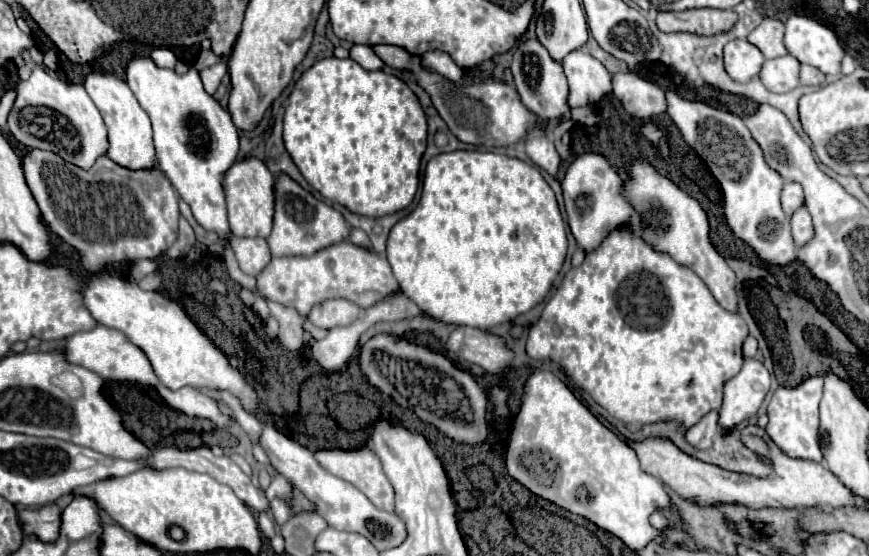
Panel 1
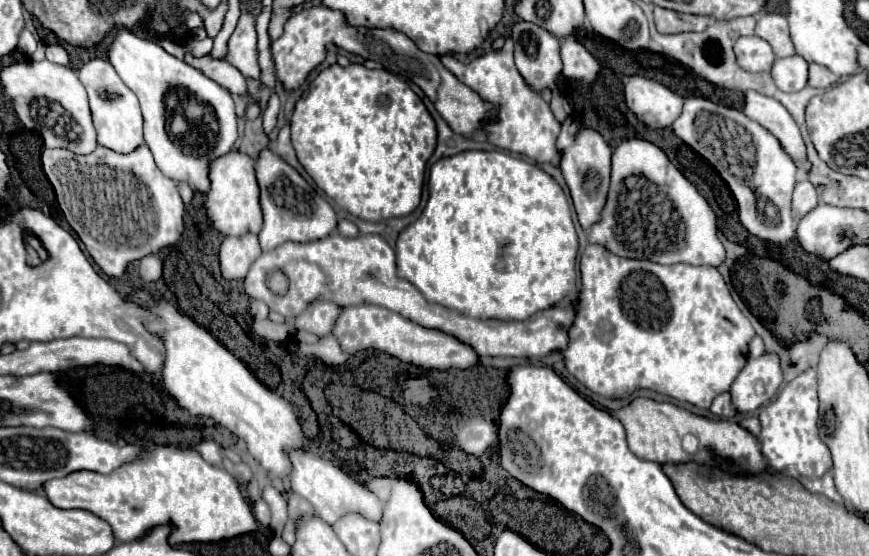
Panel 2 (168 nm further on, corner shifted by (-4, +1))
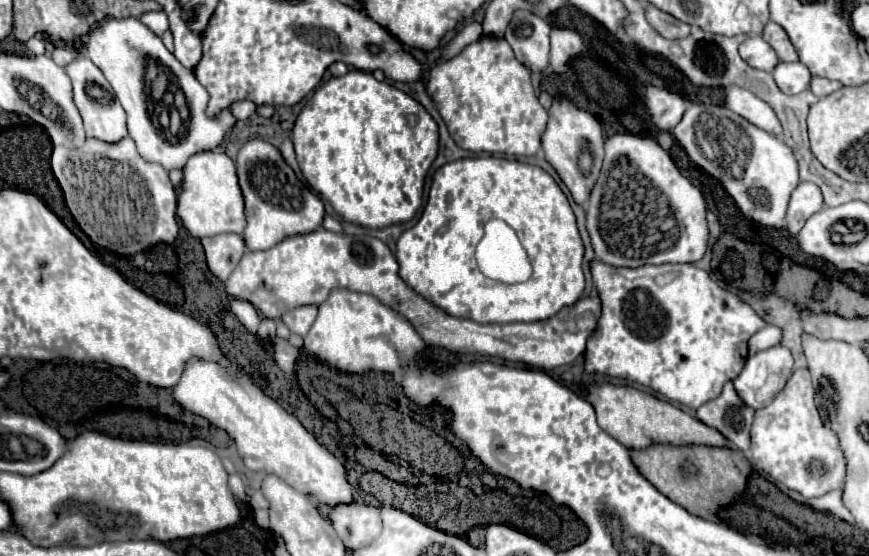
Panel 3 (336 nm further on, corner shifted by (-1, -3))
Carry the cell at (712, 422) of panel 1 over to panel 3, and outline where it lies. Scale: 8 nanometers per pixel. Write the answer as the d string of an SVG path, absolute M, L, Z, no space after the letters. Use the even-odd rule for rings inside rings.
M731 381L723 387L723 393L717 399L711 399L697 409L697 419L717 429L739 451L749 449L749 431L753 415L755 409L743 403Z

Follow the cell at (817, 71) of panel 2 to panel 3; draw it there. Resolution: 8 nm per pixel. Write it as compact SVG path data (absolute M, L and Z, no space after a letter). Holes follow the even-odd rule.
M813 77L811 79L811 91L817 97L825 97L825 95L837 91L837 89L841 89L839 81L829 81L829 79L823 79L823 77Z

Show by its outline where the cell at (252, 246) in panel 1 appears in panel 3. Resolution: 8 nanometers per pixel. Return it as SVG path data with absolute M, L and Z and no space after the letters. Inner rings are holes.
M223 233L215 237L205 237L201 239L201 245L205 249L205 259L209 271L225 281L229 277L229 271L237 267L241 255L245 253L245 241L237 233Z

